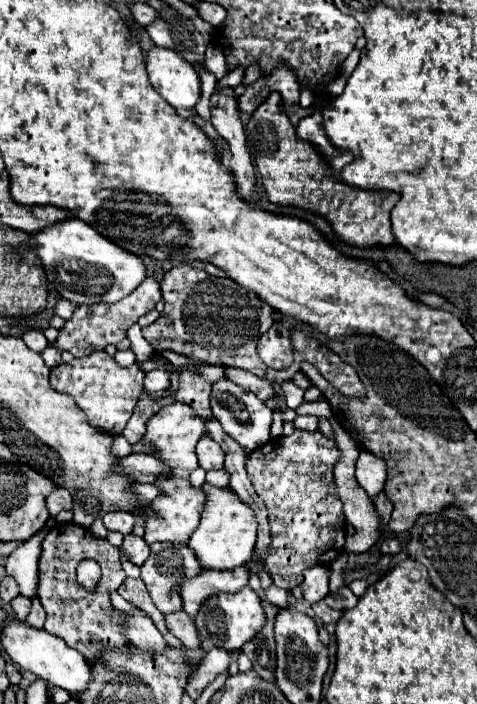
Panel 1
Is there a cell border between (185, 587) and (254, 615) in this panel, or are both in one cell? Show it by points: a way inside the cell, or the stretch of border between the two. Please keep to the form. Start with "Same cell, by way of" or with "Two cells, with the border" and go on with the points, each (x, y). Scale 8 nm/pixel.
Two cells, with the border (194, 619), (202, 602), (210, 596), (218, 594), (218, 592), (237, 592), (240, 588), (249, 585)

